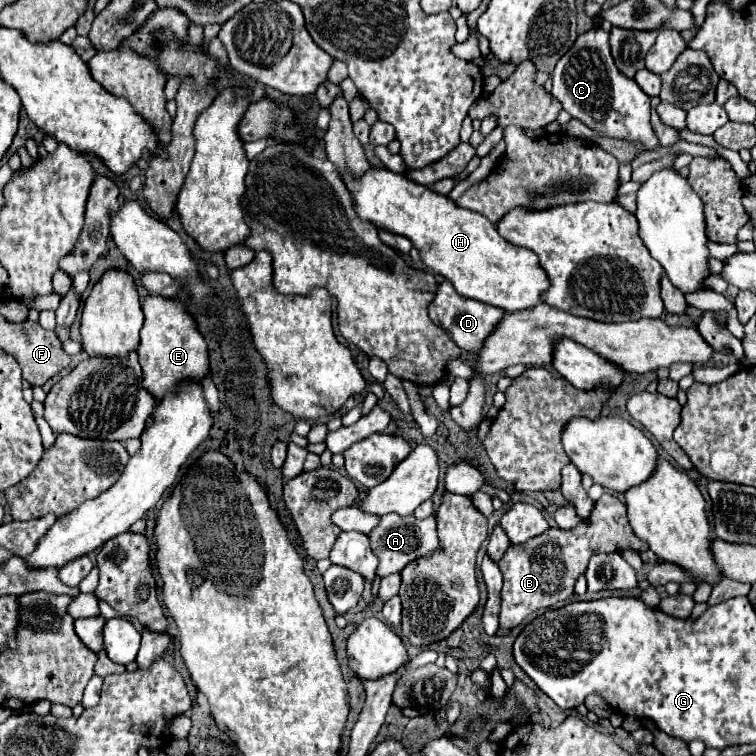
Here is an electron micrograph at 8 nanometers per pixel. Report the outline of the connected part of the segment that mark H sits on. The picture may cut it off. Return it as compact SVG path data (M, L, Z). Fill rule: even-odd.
M372 167L368 175L362 175L360 179L344 175L344 183L364 221L408 237L426 267L448 279L460 295L500 307L508 313L532 309L542 303L550 279L540 267L536 255L528 249L506 243L496 231L496 225L492 225L484 215L456 207L448 197L388 169Z

